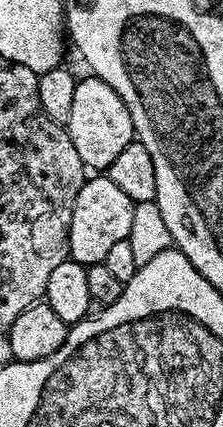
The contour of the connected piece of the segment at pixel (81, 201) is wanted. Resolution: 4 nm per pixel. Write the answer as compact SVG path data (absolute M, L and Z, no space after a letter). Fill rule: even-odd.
M107 176L93 177L79 188L79 196L75 196L69 225L69 258L84 267L104 263L110 248L119 244L119 240L128 238L135 205L131 196L122 192Z

